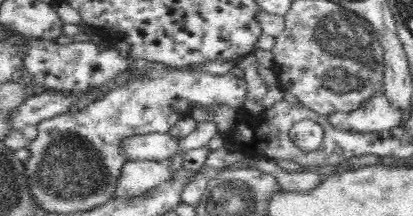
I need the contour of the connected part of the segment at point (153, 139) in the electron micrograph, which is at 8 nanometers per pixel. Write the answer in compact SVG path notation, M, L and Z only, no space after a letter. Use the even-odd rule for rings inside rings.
M156 133L127 138L121 142L121 153L127 161L161 162L177 154L179 139L169 133Z

